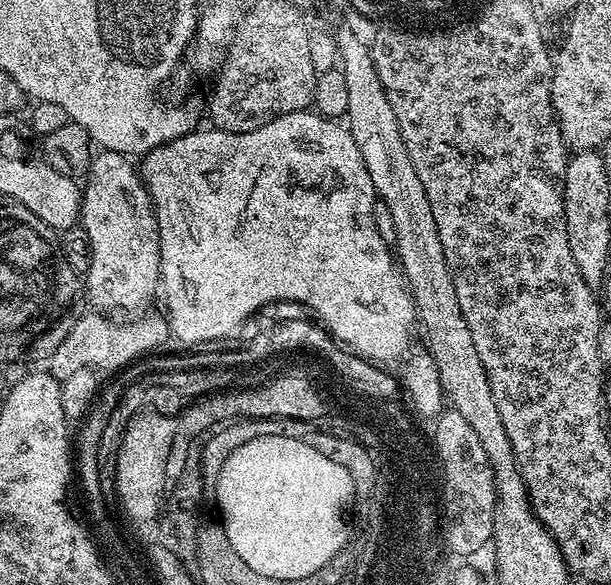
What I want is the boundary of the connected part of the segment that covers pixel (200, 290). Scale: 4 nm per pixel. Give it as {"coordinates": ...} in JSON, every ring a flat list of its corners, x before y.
{"coordinates":[[306,110,283,114,259,126,259,130,225,132,221,128,212,126,203,128,175,138,151,150,139,160,141,180,145,183,153,203,153,213,159,230,159,254,161,255,159,288,163,296,165,292,166,313,164,312,164,315,169,322,170,337,174,341,177,339,179,343,185,344,181,346,209,346,212,345,209,344,212,340,221,340,224,336,231,335,252,312,259,311,264,304,273,304,276,300,294,300,297,304,306,304,314,312,312,315,318,321,325,320,321,321,325,331,353,355,362,356,364,360,370,362,397,359,400,361,410,351,413,324,415,328,418,323,417,308,413,305,413,295,409,292,409,286,405,282,400,267,395,263,390,245,387,240,385,245,385,240,377,229,379,197,373,188,371,174,367,174,367,166,363,166,363,154,359,154,359,146,355,138,351,138,348,127,344,123,320,116,316,110]]}

